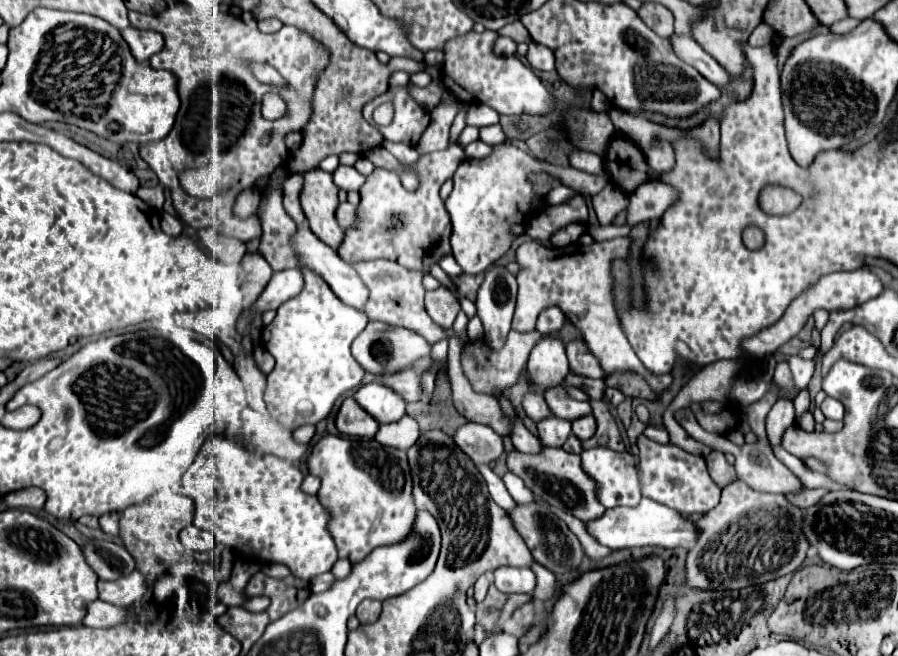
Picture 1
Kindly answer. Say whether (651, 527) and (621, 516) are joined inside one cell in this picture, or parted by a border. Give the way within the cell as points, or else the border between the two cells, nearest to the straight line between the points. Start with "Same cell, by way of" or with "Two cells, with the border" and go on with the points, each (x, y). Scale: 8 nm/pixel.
Same cell, by way of (636, 520)

